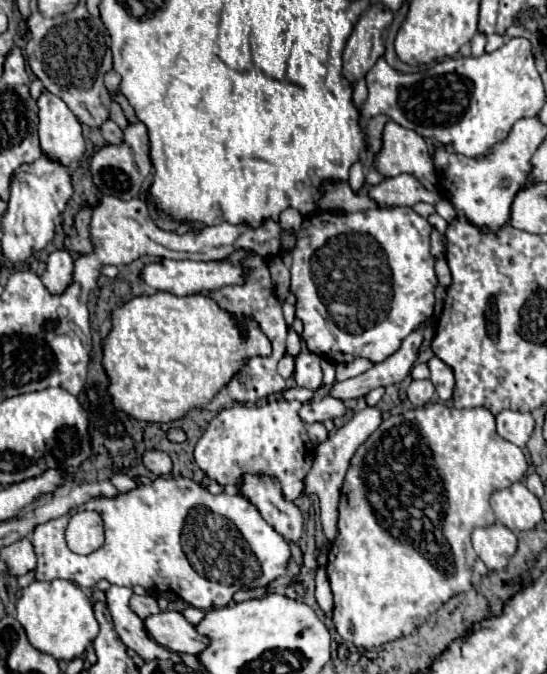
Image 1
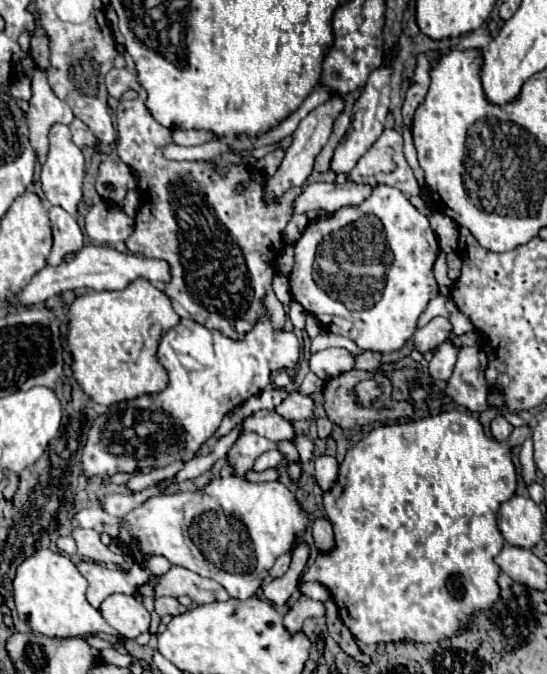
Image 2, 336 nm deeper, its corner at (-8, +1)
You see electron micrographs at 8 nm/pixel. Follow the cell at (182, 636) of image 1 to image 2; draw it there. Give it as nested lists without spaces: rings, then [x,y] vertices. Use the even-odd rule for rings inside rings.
[[[121,593],[107,597],[101,605],[101,615],[127,639],[135,639],[149,631],[151,613],[135,597],[125,597]]]

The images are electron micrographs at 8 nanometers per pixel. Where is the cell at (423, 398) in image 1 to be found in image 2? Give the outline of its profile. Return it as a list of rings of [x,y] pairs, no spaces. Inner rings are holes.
[[[445,341],[437,353],[433,355],[433,359],[429,361],[429,375],[433,377],[433,381],[447,381],[453,373],[455,361],[457,361],[457,353],[459,349],[449,341]]]

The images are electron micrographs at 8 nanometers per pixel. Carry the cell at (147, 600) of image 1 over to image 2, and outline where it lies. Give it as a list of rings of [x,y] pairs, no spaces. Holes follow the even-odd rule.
[[[159,597],[155,599],[155,613],[159,617],[165,617],[165,615],[181,615],[185,613],[187,609],[181,605],[181,603],[175,599],[175,597]]]

